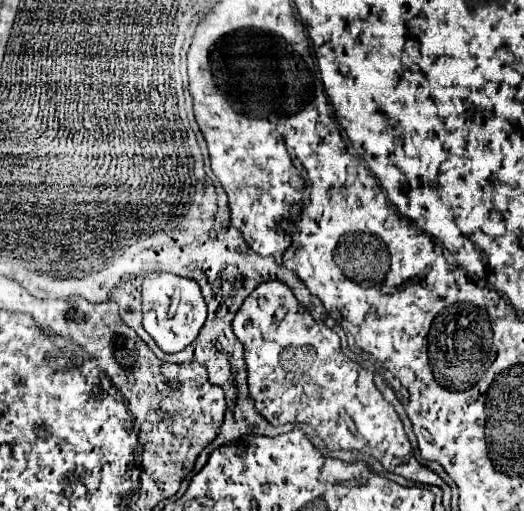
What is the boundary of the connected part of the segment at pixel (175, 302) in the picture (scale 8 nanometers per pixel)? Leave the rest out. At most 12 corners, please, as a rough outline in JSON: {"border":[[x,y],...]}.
{"border":[[149,272],[141,324],[163,352],[189,346],[207,318],[199,284]]}

